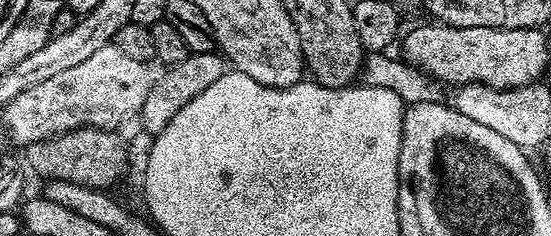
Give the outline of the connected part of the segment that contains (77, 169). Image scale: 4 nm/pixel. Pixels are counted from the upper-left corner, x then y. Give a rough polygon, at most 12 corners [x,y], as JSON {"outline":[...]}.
{"outline":[[75,129],[27,146],[41,179],[108,191],[128,149],[111,129]]}

